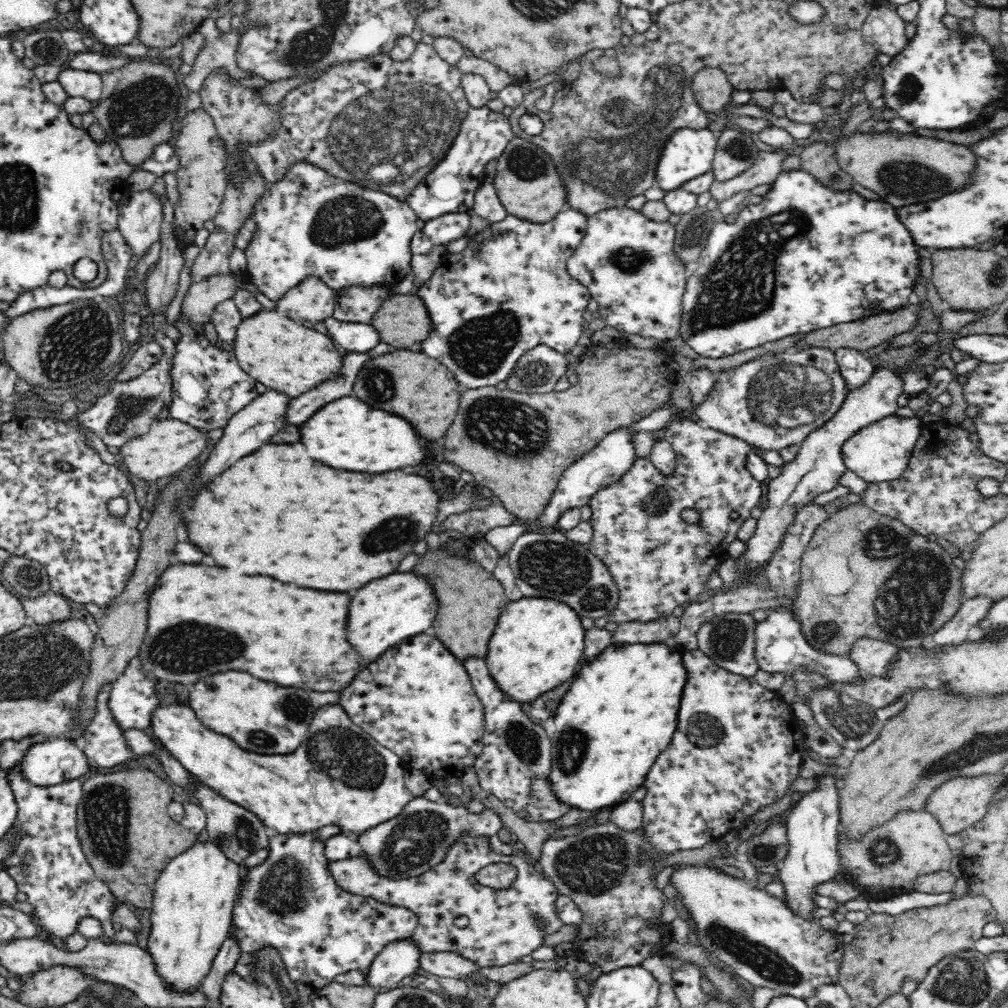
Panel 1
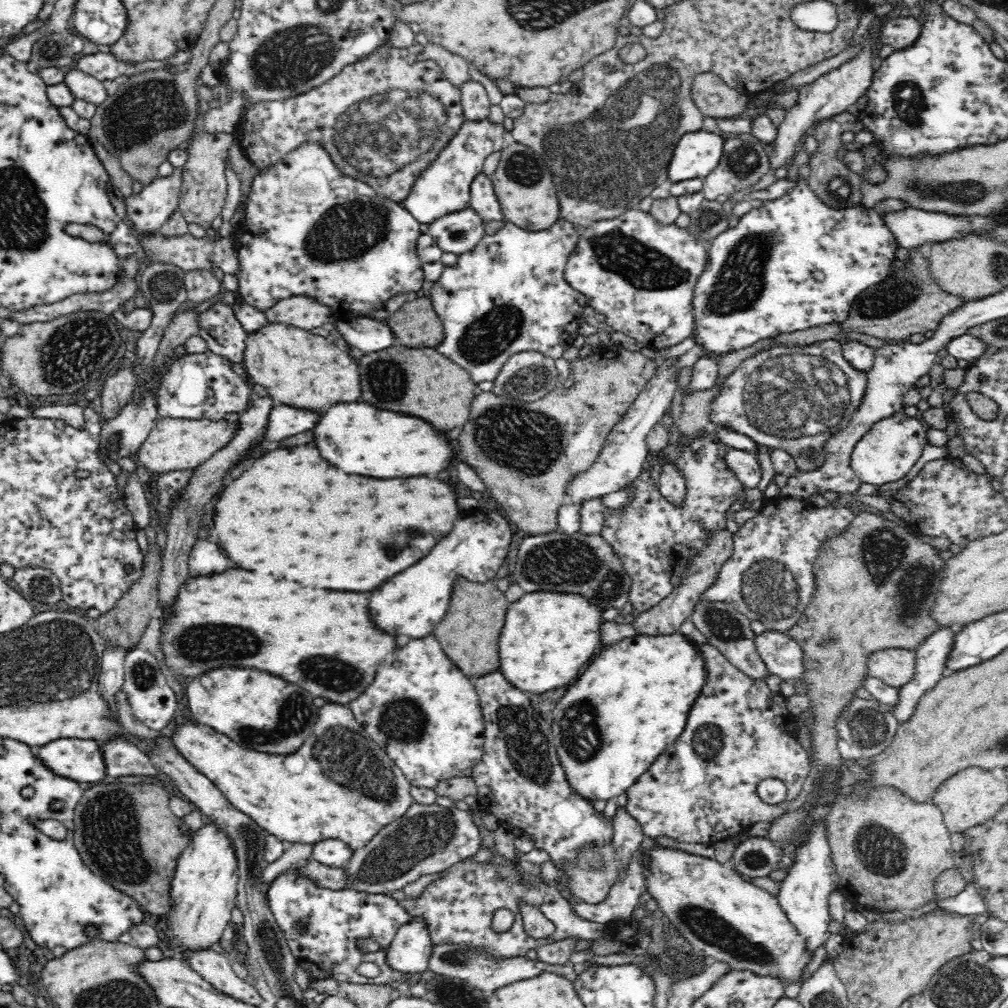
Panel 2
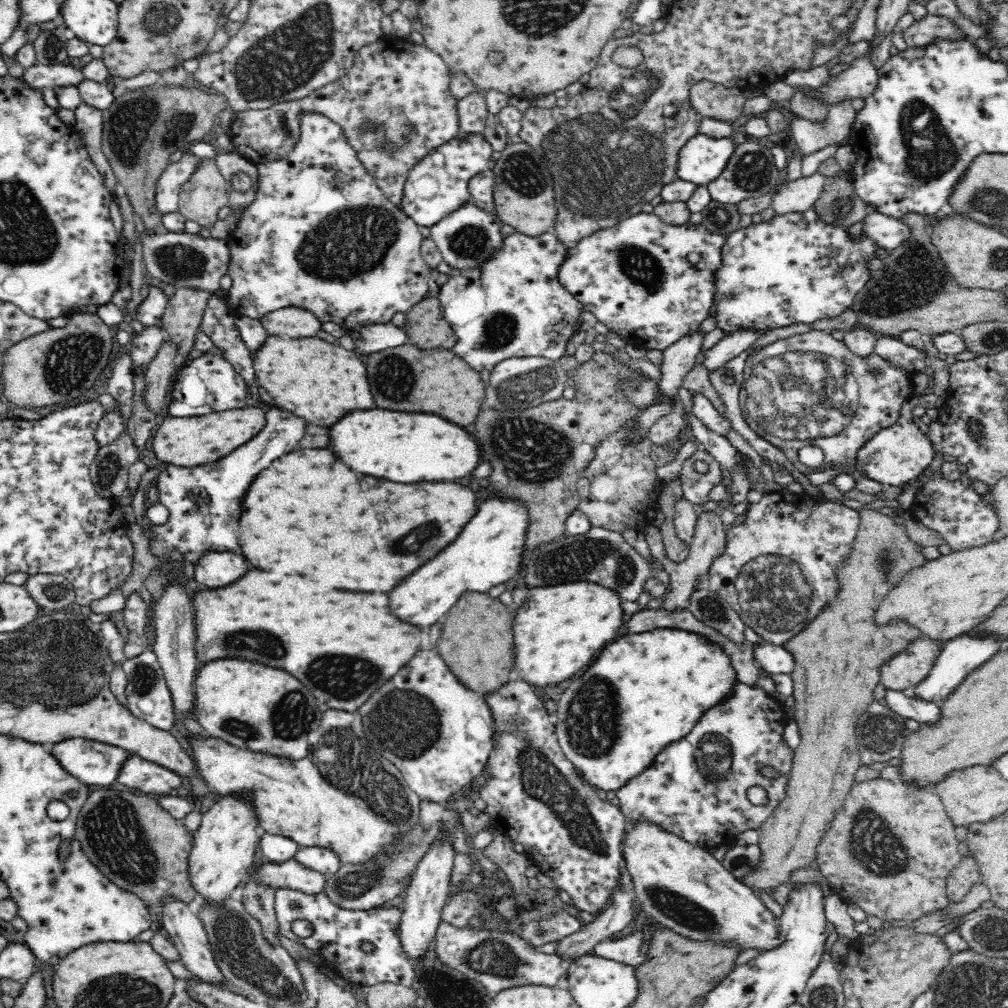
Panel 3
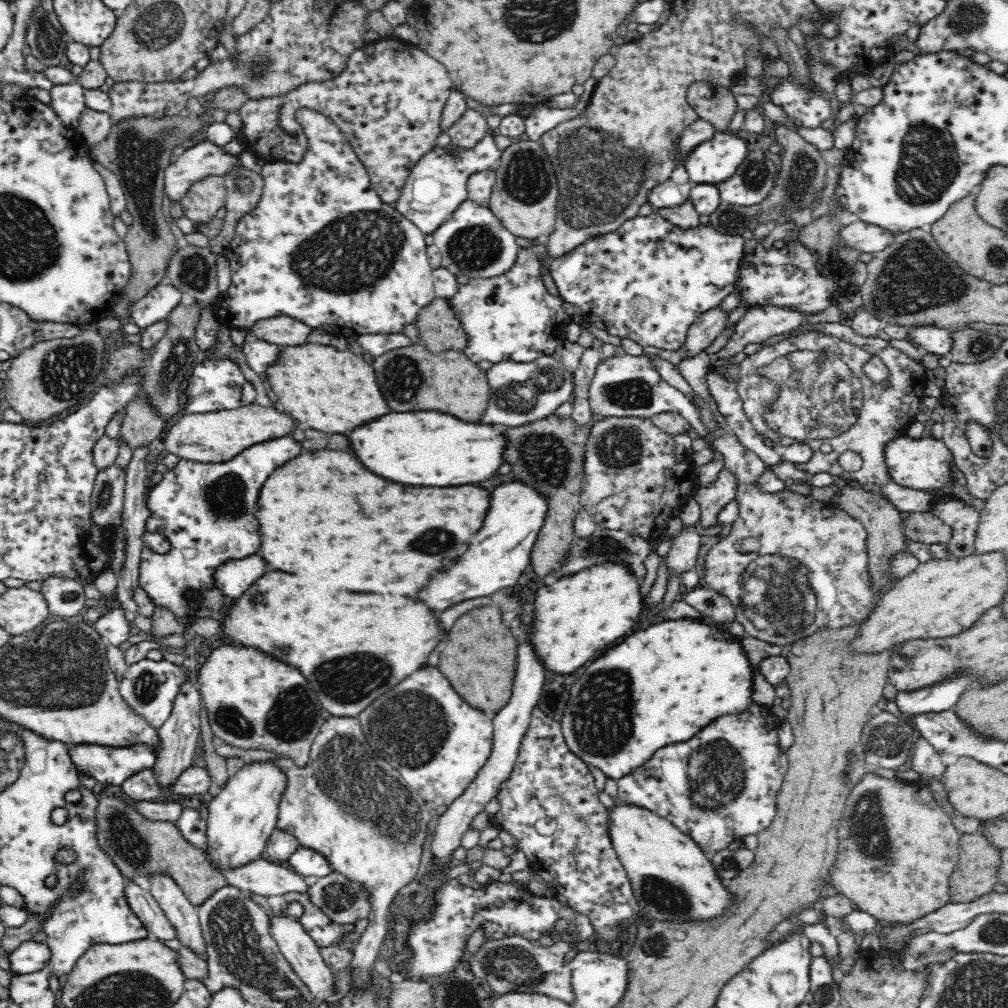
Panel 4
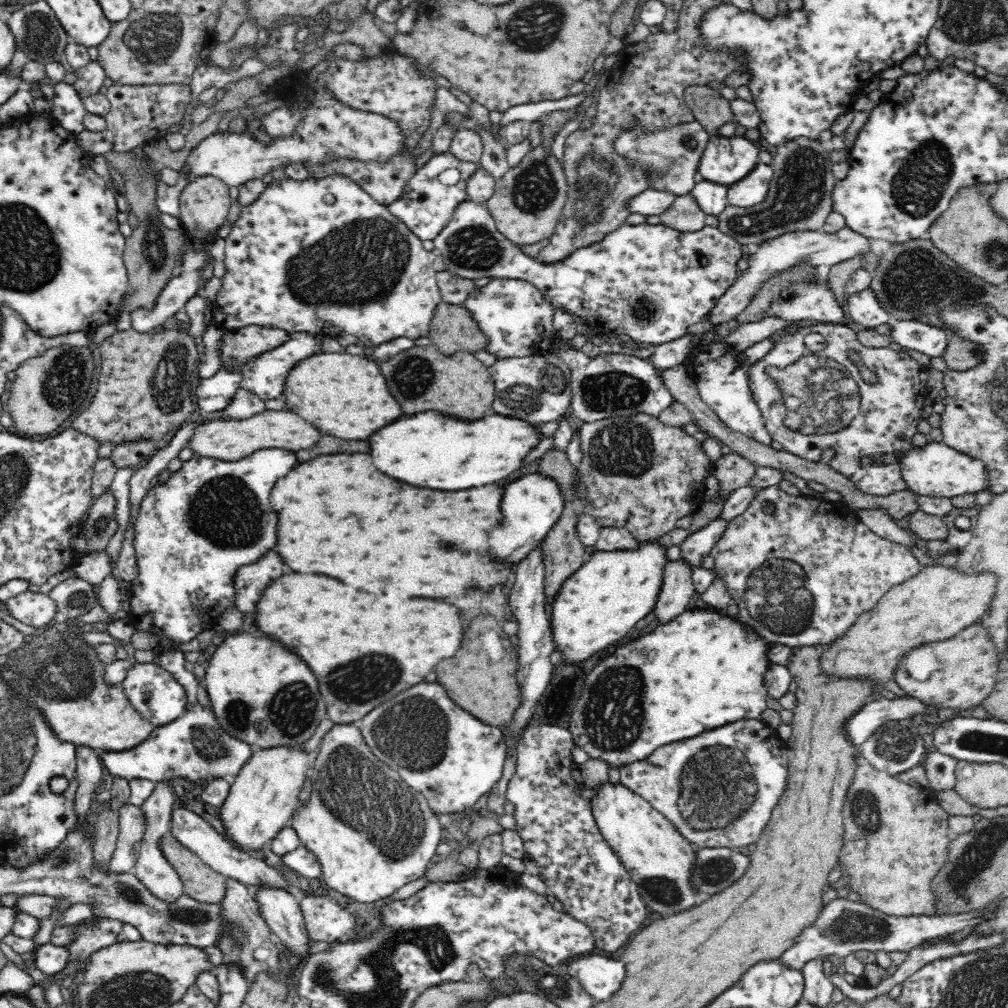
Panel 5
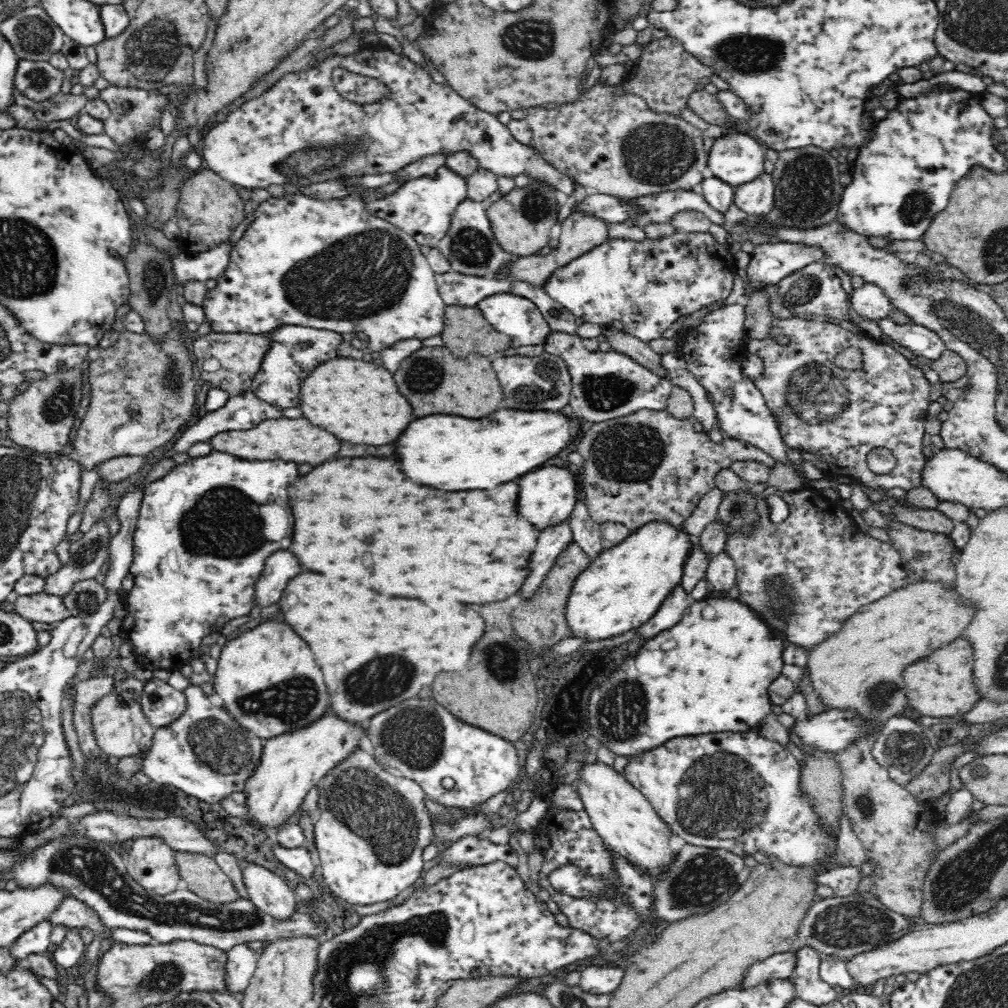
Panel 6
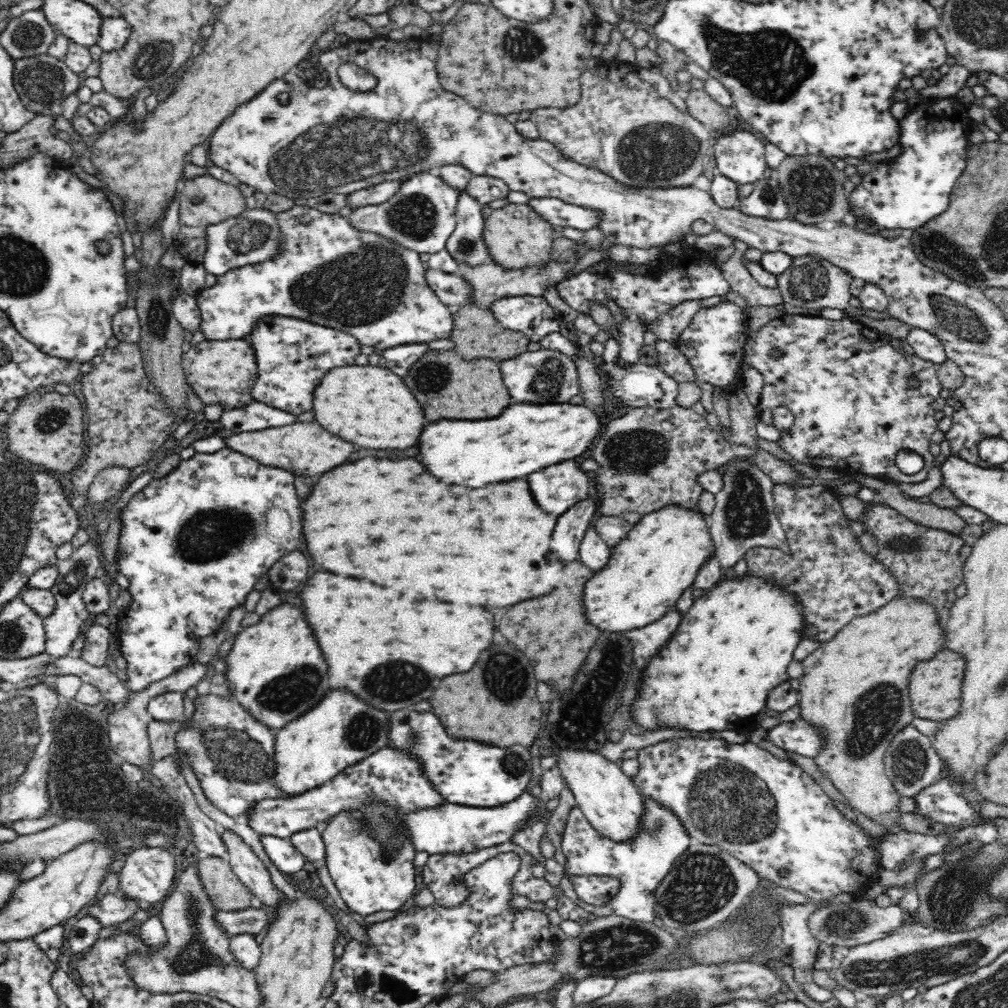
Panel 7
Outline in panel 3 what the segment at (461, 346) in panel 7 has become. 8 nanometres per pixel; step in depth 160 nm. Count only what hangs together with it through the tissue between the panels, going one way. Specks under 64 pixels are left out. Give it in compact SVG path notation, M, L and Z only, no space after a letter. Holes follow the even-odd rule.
M426 297L405 312L403 329L418 348L450 350L458 340L451 324L444 318L438 297Z

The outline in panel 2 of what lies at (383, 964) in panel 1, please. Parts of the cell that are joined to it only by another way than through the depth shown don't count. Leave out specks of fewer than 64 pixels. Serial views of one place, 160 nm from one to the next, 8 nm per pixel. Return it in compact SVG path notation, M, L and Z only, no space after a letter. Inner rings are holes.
M412 917L398 930L387 950L388 965L400 974L418 974L430 966L434 943L424 917Z

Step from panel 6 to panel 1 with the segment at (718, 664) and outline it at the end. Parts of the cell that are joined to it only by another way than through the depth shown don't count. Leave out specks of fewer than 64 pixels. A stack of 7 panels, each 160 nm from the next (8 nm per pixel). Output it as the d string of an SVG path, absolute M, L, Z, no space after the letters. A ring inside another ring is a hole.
M654 642L652 644L620 644L614 643L608 648L605 648L596 660L592 660L590 664L586 664L580 674L576 676L576 680L572 682L570 690L564 694L560 706L556 708L556 716L552 722L556 722L556 732L551 740L551 755L552 766L549 774L549 781L551 782L552 790L555 792L556 798L560 802L571 806L572 808L580 808L580 810L600 810L607 807L614 807L622 802L626 802L630 798L632 792L636 792L642 784L652 765L656 762L660 753L668 748L672 742L674 733L678 724L678 710L680 710L680 698L684 696L682 688L686 686L688 680L688 673L683 662L683 652L678 651L675 647L668 645L666 642Z

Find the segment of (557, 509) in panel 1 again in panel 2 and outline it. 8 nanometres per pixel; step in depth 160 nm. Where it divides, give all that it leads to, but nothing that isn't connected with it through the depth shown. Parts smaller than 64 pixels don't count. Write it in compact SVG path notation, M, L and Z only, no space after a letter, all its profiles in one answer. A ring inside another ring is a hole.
M678 357L657 360L656 372L646 383L632 406L626 411L620 423L610 432L604 448L595 463L583 473L576 475L568 486L569 502L580 504L588 498L608 495L628 487L637 480L643 471L644 462L649 453L646 438L653 426L668 414L672 399L679 387Z

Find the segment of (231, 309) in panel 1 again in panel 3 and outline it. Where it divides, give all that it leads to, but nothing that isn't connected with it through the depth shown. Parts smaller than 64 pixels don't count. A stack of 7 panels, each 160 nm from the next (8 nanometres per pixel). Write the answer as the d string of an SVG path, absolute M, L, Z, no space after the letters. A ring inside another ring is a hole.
M216 293L208 298L200 329L216 346L224 348L223 356L242 376L248 389L258 384L250 351L238 335L235 317L230 315L224 299Z

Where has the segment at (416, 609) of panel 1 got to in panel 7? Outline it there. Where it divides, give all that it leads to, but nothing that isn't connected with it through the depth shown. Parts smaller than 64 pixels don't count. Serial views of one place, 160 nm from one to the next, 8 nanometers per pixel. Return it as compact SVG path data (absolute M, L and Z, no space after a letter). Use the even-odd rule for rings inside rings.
M574 460L532 472L528 484L536 504L550 514L564 514L572 504L584 500L594 486L588 474Z

